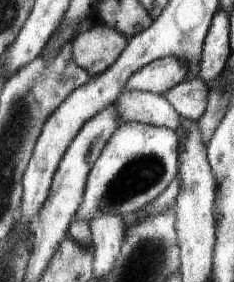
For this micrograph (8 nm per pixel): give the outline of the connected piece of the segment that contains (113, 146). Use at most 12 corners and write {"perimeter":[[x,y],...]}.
{"perimeter":[[119,125],[92,165],[81,220],[128,216],[179,168],[175,131]]}

